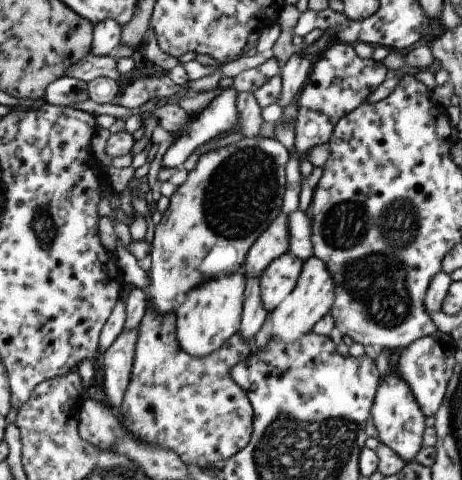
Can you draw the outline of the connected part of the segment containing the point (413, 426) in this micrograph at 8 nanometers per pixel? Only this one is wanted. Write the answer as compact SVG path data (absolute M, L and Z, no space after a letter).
M388 371L382 378L375 394L371 417L380 442L399 454L407 463L415 460L423 446L426 417L416 402L412 389L404 377L396 371Z

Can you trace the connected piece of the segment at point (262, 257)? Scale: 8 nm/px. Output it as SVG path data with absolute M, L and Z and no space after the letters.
M281 212L249 250L241 268L247 278L260 276L273 260L286 253L289 238L289 214Z

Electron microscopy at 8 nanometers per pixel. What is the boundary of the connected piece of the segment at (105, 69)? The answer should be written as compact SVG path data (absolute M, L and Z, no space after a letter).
M90 52L81 61L69 68L67 76L83 80L85 83L100 77L118 80L120 73L118 73L117 61L118 59L114 54L98 56Z

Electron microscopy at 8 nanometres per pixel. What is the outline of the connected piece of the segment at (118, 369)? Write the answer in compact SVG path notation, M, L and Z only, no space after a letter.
M139 328L124 329L104 353L104 391L112 408L120 406L134 364Z

